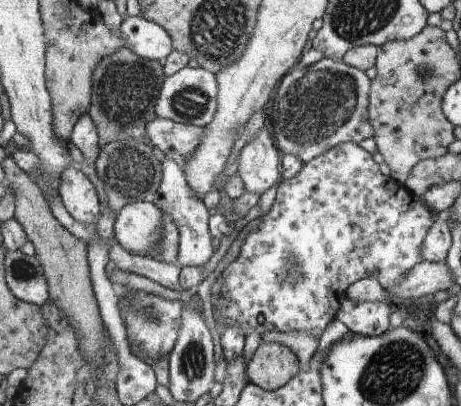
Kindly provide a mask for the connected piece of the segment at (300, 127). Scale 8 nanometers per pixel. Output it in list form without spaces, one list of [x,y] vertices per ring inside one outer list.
[[[324,57],[310,66],[298,65],[281,82],[277,88],[277,95],[271,100],[268,115],[272,123],[271,133],[274,143],[281,155],[289,153],[307,163],[317,155],[343,142],[360,143],[367,138],[373,138],[375,128],[367,117],[367,97],[369,97],[369,77],[363,70],[347,65],[341,61],[333,61]]]

